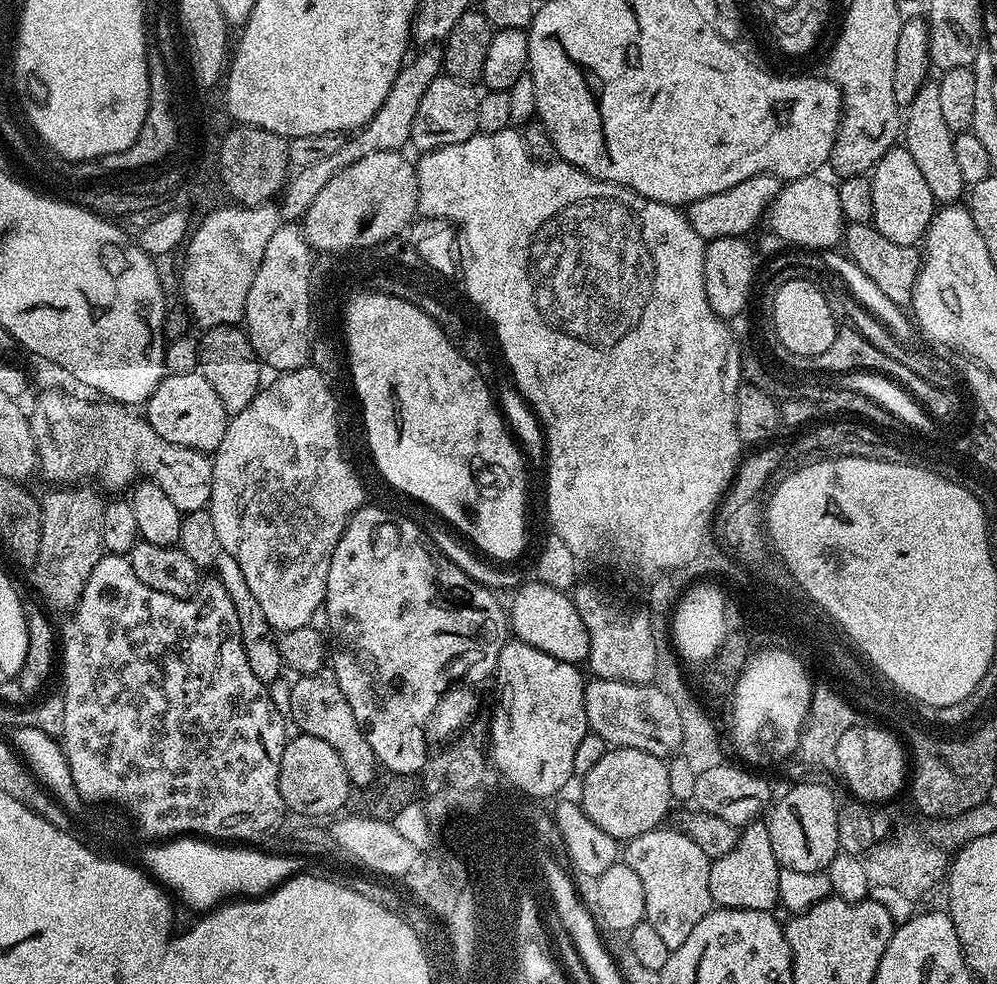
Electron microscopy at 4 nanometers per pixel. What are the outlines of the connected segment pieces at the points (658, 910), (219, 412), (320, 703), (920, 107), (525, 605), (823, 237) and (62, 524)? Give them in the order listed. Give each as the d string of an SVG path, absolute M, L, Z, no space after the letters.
M661 826L646 834L638 834L622 848L623 863L638 873L642 890L646 893L645 921L666 942L671 950L686 942L690 930L706 918L714 905L710 894L710 866L712 861L682 830L676 832L669 826Z
M197 370L186 374L165 375L158 382L154 394L150 394L146 419L159 436L166 438L166 442L212 454L222 442L222 434L226 434L230 417L226 410L222 410L222 402L218 402L218 394L214 394L210 382L206 382L204 375Z
M321 670L301 675L288 692L288 708L290 720L297 724L299 731L306 736L322 738L342 758L342 766L346 766L349 785L364 788L373 783L378 775L378 765L374 750L370 750L370 742L366 742L364 727L354 718L354 710L350 710L350 702L346 702L346 694L342 694L342 686L338 686L338 678L330 670Z
M932 78L925 80L918 94L914 94L914 98L906 106L902 124L902 140L907 152L917 163L918 170L929 183L930 192L934 194L936 200L942 204L952 204L959 201L956 200L959 197L960 199L963 197L966 185L954 153L955 135L943 121L940 98L937 81Z
M524 582L515 589L512 612L510 608L511 635L523 644L542 650L542 654L550 654L550 658L583 665L590 654L590 638L586 634L586 626L582 626L582 618L571 595L539 582L531 583Z
M820 174L803 176L789 180L781 187L766 213L766 224L769 224L771 235L780 232L788 239L800 241L805 250L832 250L843 241L846 221L842 206L838 203L838 187L822 177Z
M60 486L52 490L56 492L48 492L45 496L39 497L40 513L42 514L42 546L38 546L38 558L34 565L37 588L35 591L43 597L46 604L46 599L48 599L47 607L49 609L71 610L75 608L94 566L98 566L101 556L105 555L102 542L102 518L106 500L105 497L99 496L101 493L95 487L93 488L92 486Z

